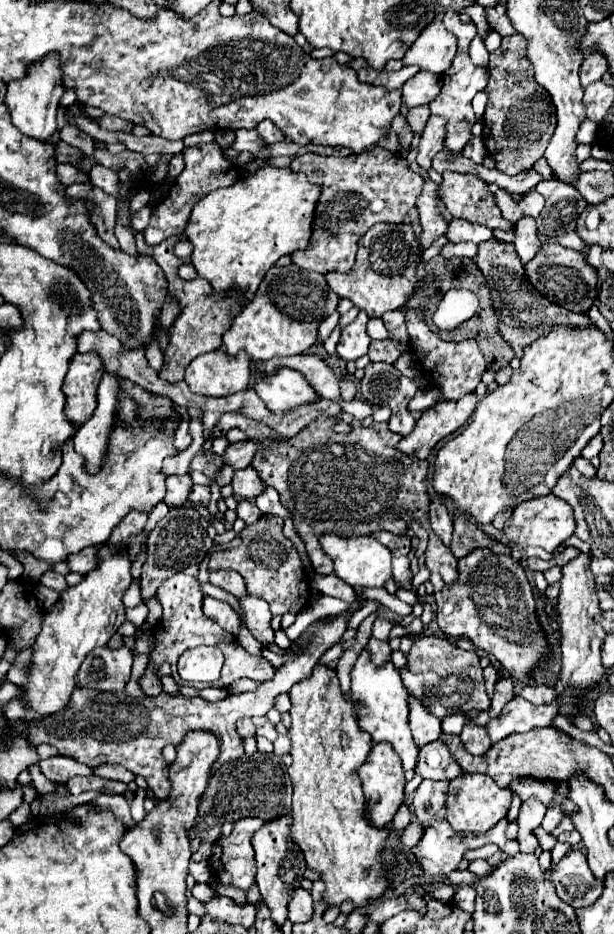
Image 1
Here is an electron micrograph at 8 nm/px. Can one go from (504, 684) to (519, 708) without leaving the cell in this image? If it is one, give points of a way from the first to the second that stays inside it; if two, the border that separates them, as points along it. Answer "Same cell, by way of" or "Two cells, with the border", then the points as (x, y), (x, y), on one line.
Two cells, with the border (491, 719), (499, 716), (504, 706), (518, 694)

